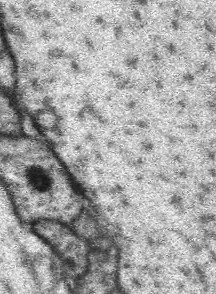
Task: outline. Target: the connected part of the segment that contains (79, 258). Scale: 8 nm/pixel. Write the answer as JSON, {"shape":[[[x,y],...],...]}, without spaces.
{"shape":[[[36,221],[32,224],[38,236],[48,241],[54,250],[63,257],[63,268],[66,276],[79,278],[86,274],[89,266],[89,243],[79,237],[70,227],[64,223],[55,221]]]}

